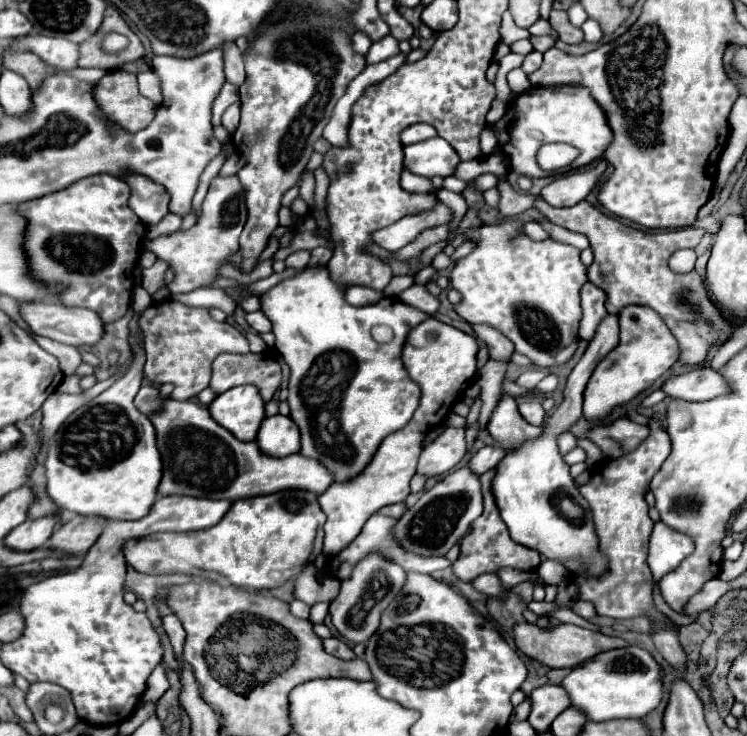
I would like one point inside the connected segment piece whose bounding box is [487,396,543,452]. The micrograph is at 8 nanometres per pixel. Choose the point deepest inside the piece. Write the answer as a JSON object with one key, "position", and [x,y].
{"position":[509,430]}

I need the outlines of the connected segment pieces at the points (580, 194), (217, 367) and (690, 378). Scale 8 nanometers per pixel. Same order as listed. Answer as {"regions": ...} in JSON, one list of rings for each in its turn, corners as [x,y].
{"regions":[[[[601,159],[597,166],[585,170],[585,172],[575,172],[563,178],[553,180],[549,186],[545,186],[541,190],[541,196],[545,202],[549,202],[551,206],[575,206],[577,202],[585,200],[589,196],[589,192],[597,186],[601,174],[605,172],[608,161]]],[[[269,352],[261,354],[221,354],[213,362],[211,390],[223,394],[225,390],[241,384],[253,384],[265,402],[273,398],[281,384],[281,366]]],[[[697,368],[679,376],[671,376],[661,384],[659,390],[663,390],[669,398],[683,398],[689,402],[711,400],[713,396],[729,392],[725,380],[721,380],[721,374],[709,368]]]]}

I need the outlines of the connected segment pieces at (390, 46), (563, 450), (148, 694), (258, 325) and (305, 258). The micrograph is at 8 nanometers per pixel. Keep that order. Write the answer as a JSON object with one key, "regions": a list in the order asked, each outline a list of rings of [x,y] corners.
{"regions":[[[[389,34],[389,36],[385,36],[385,38],[379,40],[379,42],[375,42],[375,44],[369,48],[369,52],[367,52],[367,56],[365,56],[365,62],[367,62],[367,64],[381,62],[381,60],[391,58],[391,56],[395,56],[395,54],[399,54],[399,42]]],[[[565,432],[558,437],[557,444],[561,455],[564,455],[577,446],[577,437],[571,432]]],[[[159,664],[155,668],[155,672],[149,676],[149,682],[147,682],[147,690],[143,694],[143,702],[149,704],[149,702],[157,702],[159,696],[169,688],[169,682],[165,678],[165,668]]],[[[253,312],[253,314],[247,314],[245,318],[247,318],[249,326],[251,326],[253,330],[257,330],[259,334],[261,334],[261,332],[271,332],[271,322],[265,318],[263,312]]],[[[297,250],[297,252],[293,252],[285,258],[285,264],[289,268],[305,268],[307,262],[309,262],[309,256],[311,256],[309,250]]]]}

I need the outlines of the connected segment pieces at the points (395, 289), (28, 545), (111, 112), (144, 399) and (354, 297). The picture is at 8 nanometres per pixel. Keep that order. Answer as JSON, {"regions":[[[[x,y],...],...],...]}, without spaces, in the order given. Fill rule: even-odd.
{"regions":[[[[414,275],[394,276],[387,287],[384,289],[384,295],[387,297],[396,297],[403,290],[414,284]]],[[[41,518],[41,520],[27,520],[23,524],[19,524],[17,528],[13,528],[5,538],[3,538],[3,546],[17,550],[17,552],[31,552],[41,548],[49,536],[53,534],[57,526],[55,518]]],[[[111,70],[95,82],[93,98],[111,124],[131,134],[143,130],[157,110],[157,106],[137,90],[137,76],[119,70]]],[[[143,386],[139,390],[139,394],[135,396],[135,406],[145,416],[151,416],[155,412],[161,412],[163,410],[161,408],[163,402],[165,402],[165,398],[163,398],[163,394],[159,392],[157,386]]],[[[351,286],[345,290],[345,300],[353,306],[367,306],[367,304],[375,304],[377,300],[383,298],[383,292],[371,290],[371,288],[363,288],[363,286]]]]}

